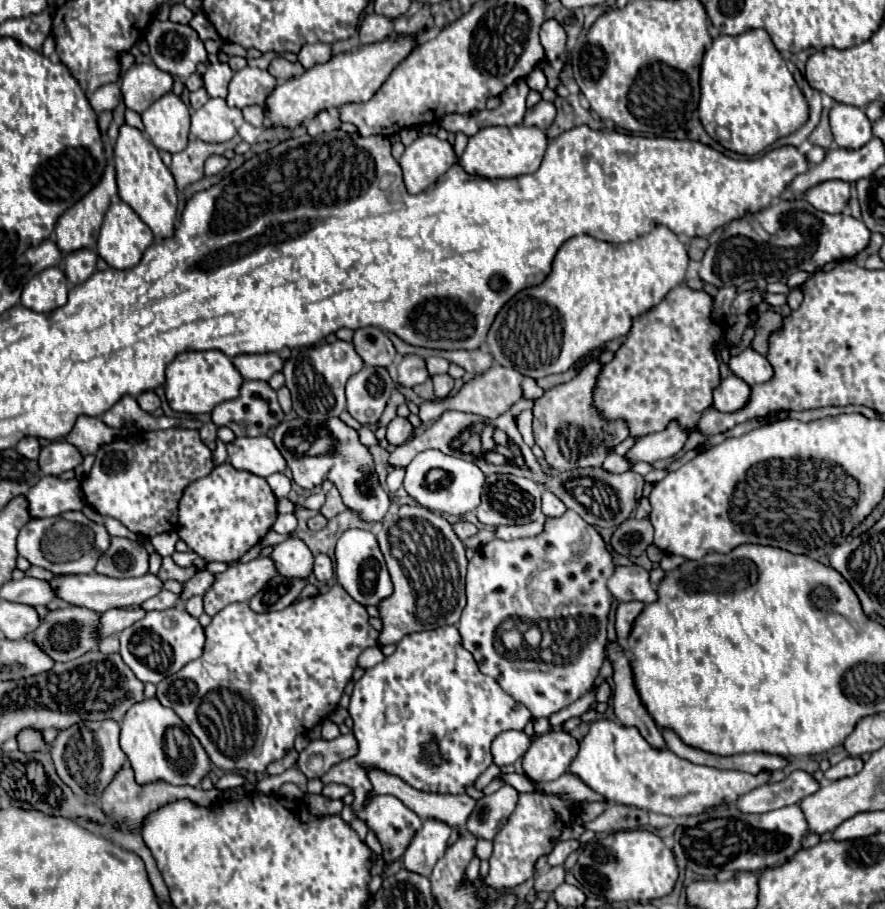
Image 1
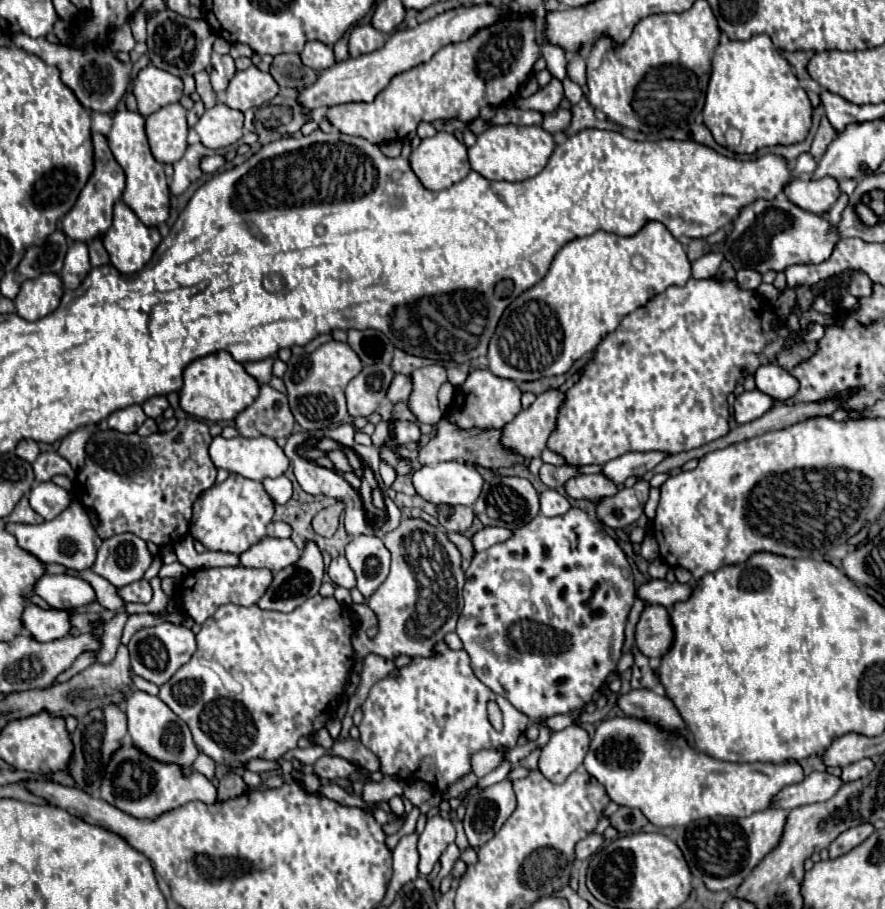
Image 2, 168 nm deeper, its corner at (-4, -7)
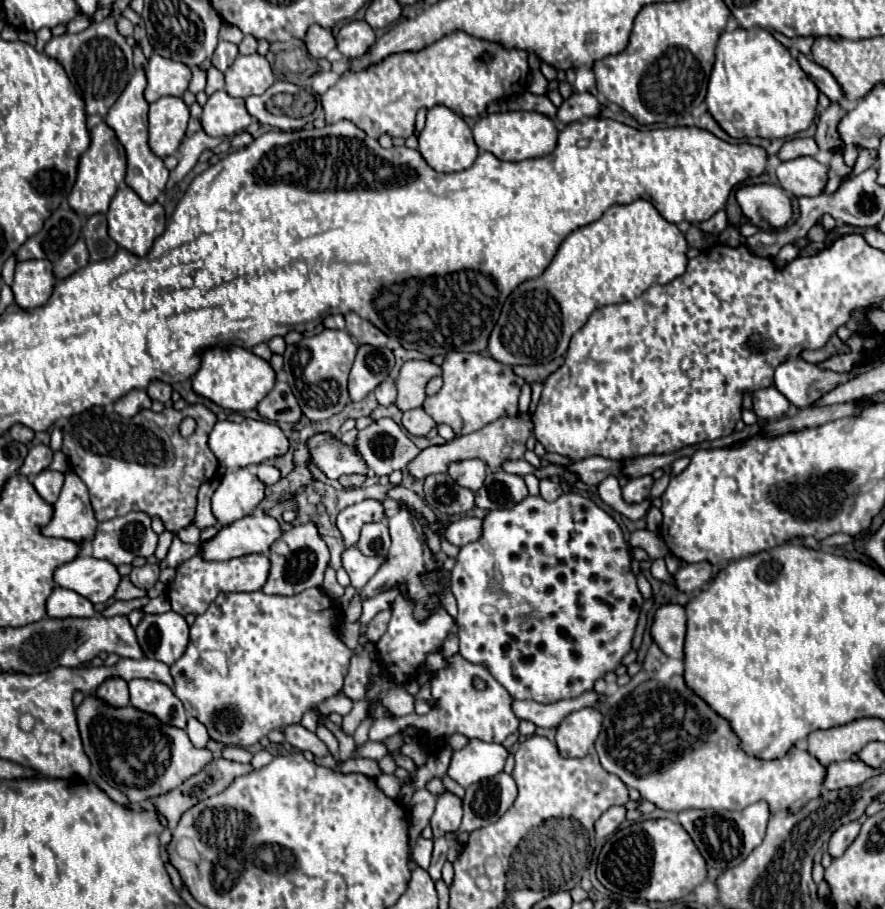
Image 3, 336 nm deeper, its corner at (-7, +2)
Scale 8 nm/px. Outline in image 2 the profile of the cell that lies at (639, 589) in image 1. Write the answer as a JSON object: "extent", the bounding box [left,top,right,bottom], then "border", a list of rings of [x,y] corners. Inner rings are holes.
{"extent":[637,579,691,609],"border":[[[653,579],[645,585],[639,587],[637,595],[653,605],[663,605],[667,609],[671,609],[675,603],[685,601],[691,597],[691,583],[669,583],[665,579]]]}

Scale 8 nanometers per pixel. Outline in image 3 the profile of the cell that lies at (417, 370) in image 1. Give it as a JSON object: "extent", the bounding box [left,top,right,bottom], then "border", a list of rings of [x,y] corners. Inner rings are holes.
{"extent":[374,380,396,406],"border":[[[384,380],[376,390],[374,390],[376,398],[380,404],[388,406],[388,404],[394,404],[396,402],[396,382],[394,380]]]}

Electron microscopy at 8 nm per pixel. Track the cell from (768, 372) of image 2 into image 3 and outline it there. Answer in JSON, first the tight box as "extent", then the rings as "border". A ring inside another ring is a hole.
{"extent":[774,360,852,408],"border":[[[786,360],[774,372],[774,386],[782,392],[796,408],[810,406],[824,392],[832,390],[836,384],[848,380],[852,374],[836,374],[830,370],[820,370],[816,364],[800,360]]]}

